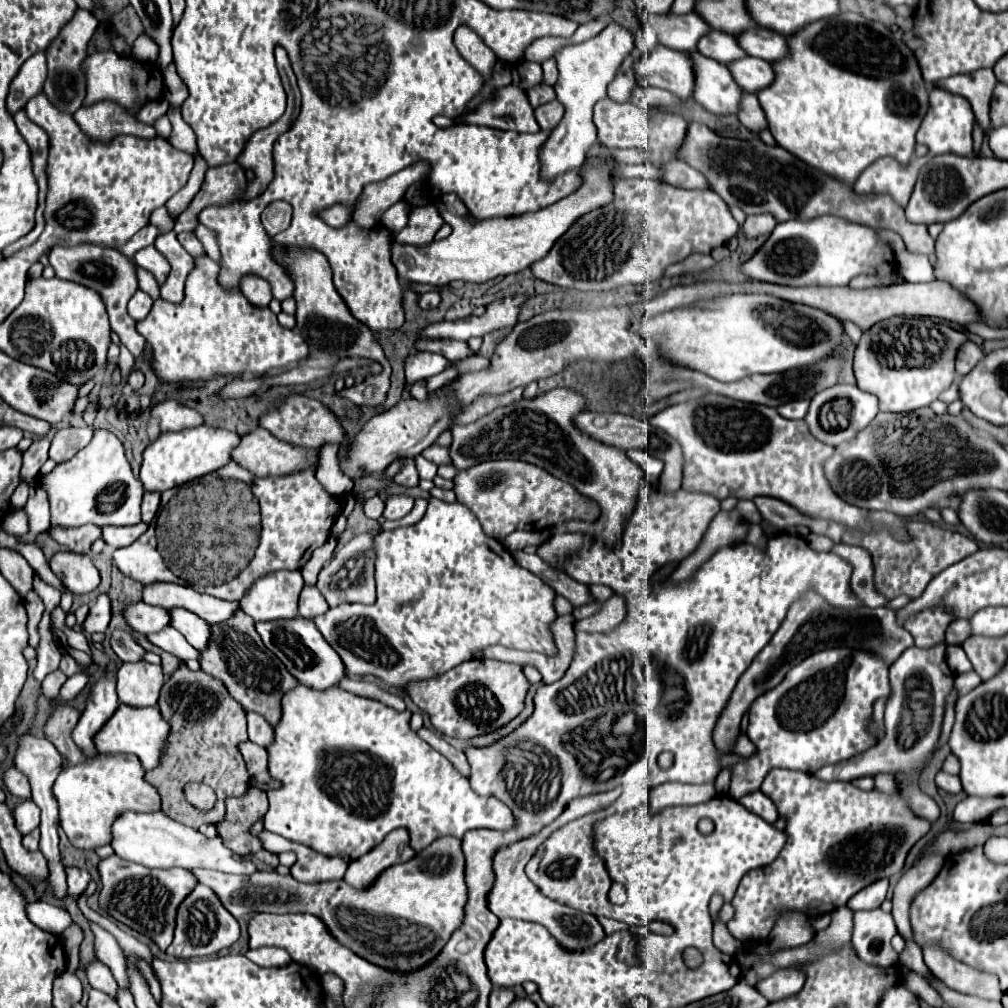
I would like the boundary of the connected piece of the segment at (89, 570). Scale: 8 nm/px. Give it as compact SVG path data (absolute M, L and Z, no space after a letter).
M56 552L50 568L72 594L88 594L100 584L100 574L88 554Z

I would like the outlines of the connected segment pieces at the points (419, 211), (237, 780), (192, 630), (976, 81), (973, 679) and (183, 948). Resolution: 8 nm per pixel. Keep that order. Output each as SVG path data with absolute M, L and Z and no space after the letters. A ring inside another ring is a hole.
M432 204L416 206L410 212L410 222L406 224L406 228L402 232L396 234L394 240L398 244L426 246L434 240L434 236L442 224L444 224L444 220L442 220L440 212L436 210L436 206L432 206Z
M186 666L178 668L166 680L160 692L158 708L172 726L172 734L168 738L170 748L166 750L160 768L146 772L146 780L160 792L162 812L176 822L192 828L198 828L206 822L214 824L224 820L224 798L244 796L250 788L250 774L246 770L242 754L238 752L238 744L248 742L246 710L228 694L226 686L218 678L202 670L192 672ZM190 782L208 784L216 792L218 802L212 810L198 810L186 800L184 786Z
M182 608L170 610L170 618L172 618L172 626L178 632L182 632L196 650L206 650L206 644L210 642L210 636L212 636L208 622L204 622L200 616Z
M982 68L972 74L950 76L946 80L938 80L936 86L942 90L948 90L952 94L964 96L972 104L976 120L982 124L984 130L988 130L988 126L990 126L988 106L990 106L990 98L992 98L992 90L994 90L996 82L998 80L994 76L994 72L990 68Z
M970 670L970 672L958 674L958 676L956 676L956 680L954 680L954 686L958 688L958 694L966 694L966 692L974 690L980 682L982 682L982 678L980 678L974 670Z
M198 884L190 896L180 904L176 918L174 942L168 946L166 954L174 958L202 958L216 954L222 948L232 946L240 938L238 920L220 904L218 896L204 884Z

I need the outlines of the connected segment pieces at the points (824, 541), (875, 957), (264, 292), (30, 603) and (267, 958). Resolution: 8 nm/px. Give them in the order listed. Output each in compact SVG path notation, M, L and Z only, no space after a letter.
M808 534L808 544L810 544L810 548L814 548L814 550L818 550L818 552L830 552L832 548L834 548L834 542L828 538L828 536L822 536L822 534Z
M866 910L854 912L854 936L852 944L862 962L890 968L898 962L898 954L892 950L890 940L896 934L896 924L890 912Z
M242 276L240 290L256 306L268 306L268 302L272 300L270 286L260 276Z
M30 590L28 596L24 598L24 606L26 606L26 612L28 612L28 644L32 648L38 648L40 644L40 634L38 634L38 624L40 624L40 618L44 614L44 604L40 600L40 596Z
M282 948L249 949L248 952L246 952L246 958L250 958L254 964L266 968L282 967L292 962L292 960L290 960L290 954L288 954L286 950L282 950Z

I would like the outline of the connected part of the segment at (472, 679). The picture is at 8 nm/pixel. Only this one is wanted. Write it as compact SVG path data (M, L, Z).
M472 658L432 680L410 684L408 694L414 704L430 716L430 722L438 732L460 740L470 740L512 722L524 710L528 688L530 682L526 680L522 666L488 658Z

